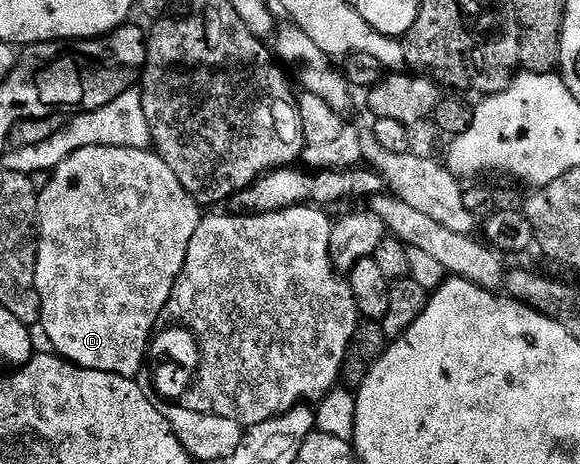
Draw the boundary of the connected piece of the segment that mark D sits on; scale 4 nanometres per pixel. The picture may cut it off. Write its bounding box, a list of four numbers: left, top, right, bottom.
[35,146,201,378]

